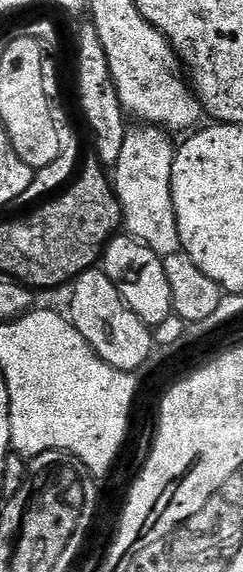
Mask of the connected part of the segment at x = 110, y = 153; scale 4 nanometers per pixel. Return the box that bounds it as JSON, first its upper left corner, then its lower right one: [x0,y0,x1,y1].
[75,21,130,165]

